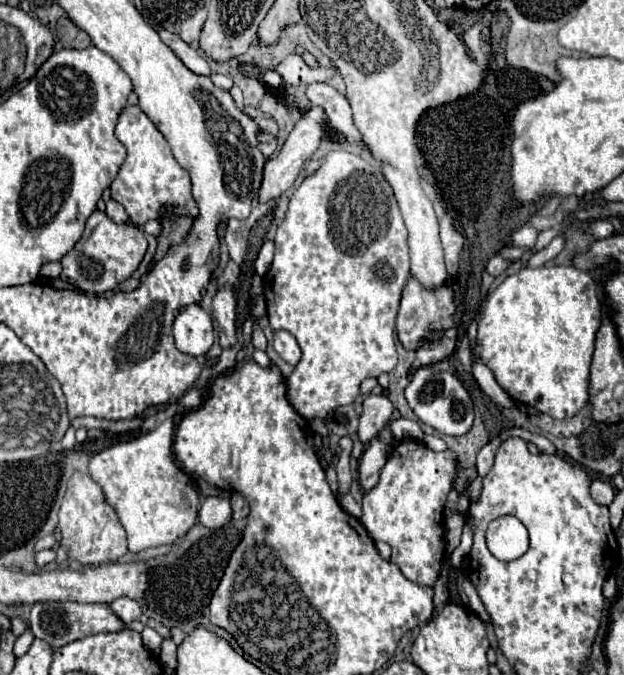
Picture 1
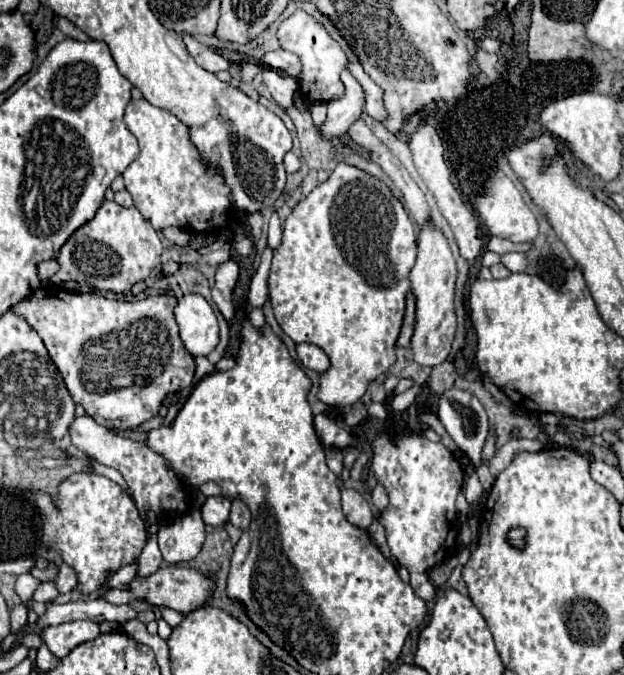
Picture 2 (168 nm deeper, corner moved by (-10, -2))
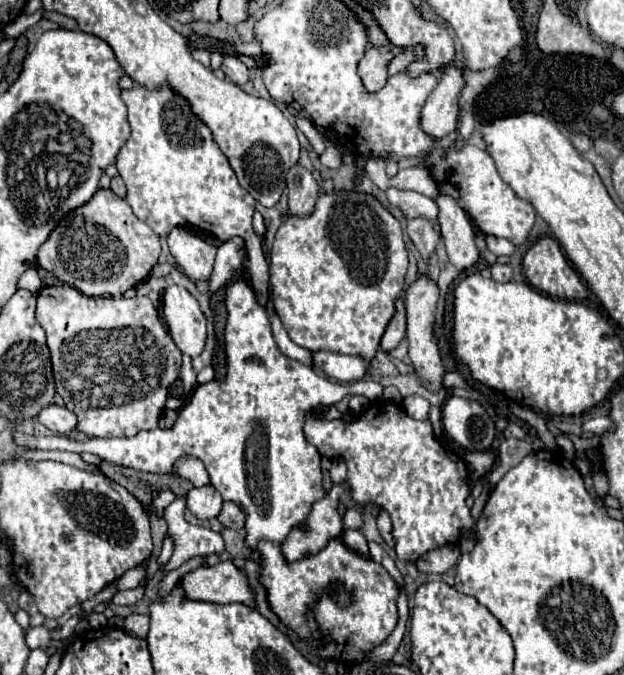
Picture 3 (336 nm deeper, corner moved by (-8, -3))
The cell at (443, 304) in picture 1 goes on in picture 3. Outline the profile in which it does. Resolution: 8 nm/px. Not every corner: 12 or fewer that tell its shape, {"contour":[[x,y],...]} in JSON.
{"contour":[[396,300],[390,320],[380,348],[390,352],[406,336],[404,300]]}

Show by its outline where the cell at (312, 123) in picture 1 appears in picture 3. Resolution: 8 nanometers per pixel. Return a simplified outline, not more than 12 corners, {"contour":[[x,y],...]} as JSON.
{"contour":[[366,50],[358,76],[366,92],[386,84],[392,50]]}

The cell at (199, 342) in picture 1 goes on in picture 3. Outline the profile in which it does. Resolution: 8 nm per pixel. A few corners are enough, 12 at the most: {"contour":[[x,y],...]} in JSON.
{"contour":[[176,284],[162,294],[162,316],[182,354],[206,346],[206,316]]}

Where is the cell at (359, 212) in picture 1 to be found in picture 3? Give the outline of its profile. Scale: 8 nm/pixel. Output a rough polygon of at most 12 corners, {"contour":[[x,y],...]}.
{"contour":[[334,190],[290,216],[272,304],[308,350],[374,360],[404,290],[400,222]]}

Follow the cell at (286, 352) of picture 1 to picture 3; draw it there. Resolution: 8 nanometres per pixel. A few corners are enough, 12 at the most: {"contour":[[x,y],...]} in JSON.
{"contour":[[318,350],[314,368],[338,382],[362,380],[368,362]]}

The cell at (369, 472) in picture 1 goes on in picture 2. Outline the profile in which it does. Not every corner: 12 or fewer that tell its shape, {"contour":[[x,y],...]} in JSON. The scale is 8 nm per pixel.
{"contour":[[382,485],[374,487],[372,503],[378,511],[388,507],[388,495]]}

